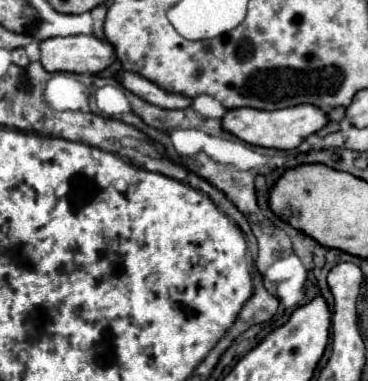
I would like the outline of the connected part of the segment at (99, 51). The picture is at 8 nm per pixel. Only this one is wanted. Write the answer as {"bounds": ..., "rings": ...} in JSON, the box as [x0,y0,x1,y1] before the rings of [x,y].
{"bounds":[41,35,115,73],"rings":[[[95,35],[51,37],[41,43],[41,63],[47,71],[101,73],[115,61],[115,47]]]}

